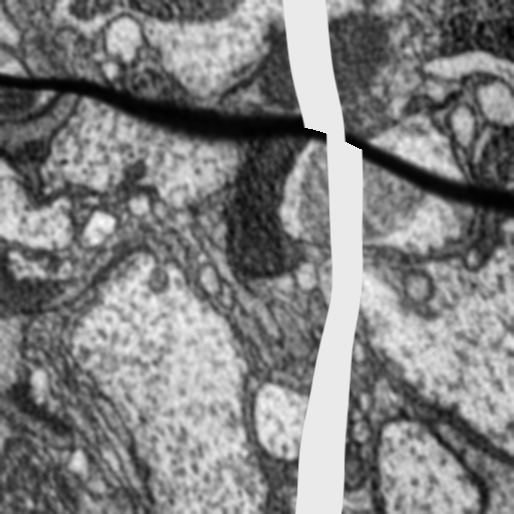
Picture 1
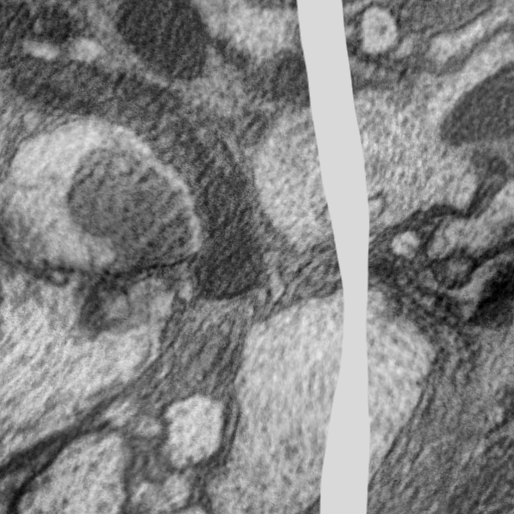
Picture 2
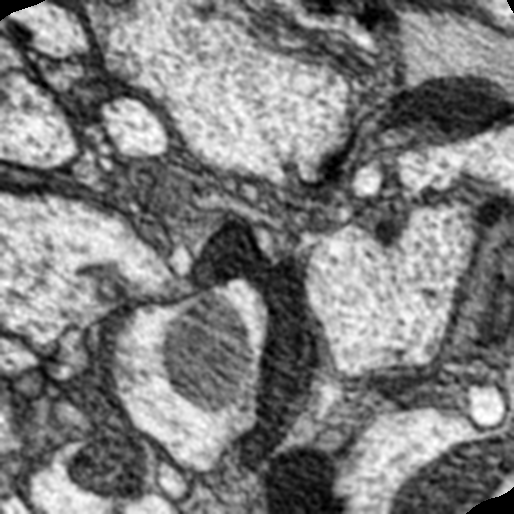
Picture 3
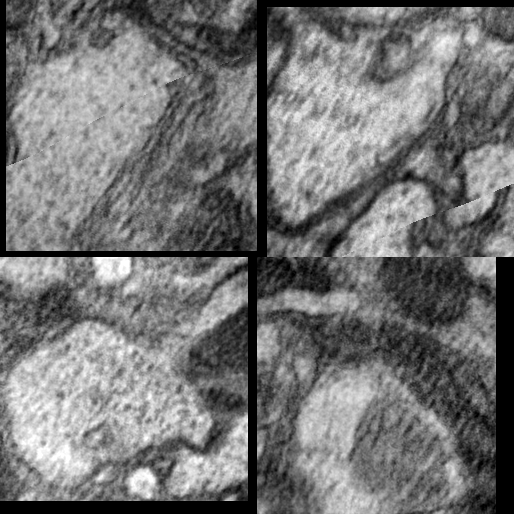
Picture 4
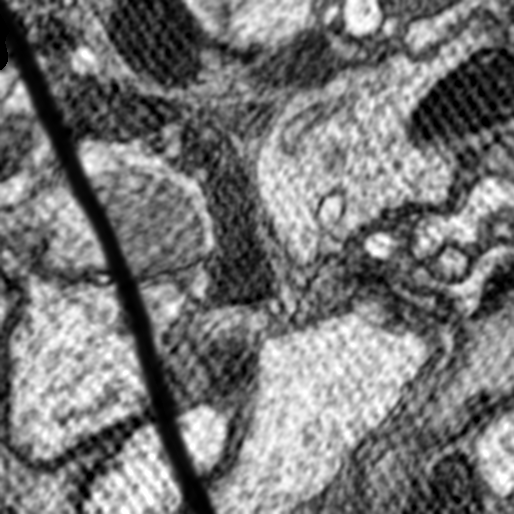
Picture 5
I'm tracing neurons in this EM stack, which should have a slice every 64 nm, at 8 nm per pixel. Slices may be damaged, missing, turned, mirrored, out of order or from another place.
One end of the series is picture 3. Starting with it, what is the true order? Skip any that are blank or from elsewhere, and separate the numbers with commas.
3, 1, 4, 2, 5

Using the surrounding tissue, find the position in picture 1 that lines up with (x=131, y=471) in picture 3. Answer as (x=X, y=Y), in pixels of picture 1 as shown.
(x=493, y=148)

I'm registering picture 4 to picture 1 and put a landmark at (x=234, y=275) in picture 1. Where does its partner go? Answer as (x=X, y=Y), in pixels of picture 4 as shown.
(x=26, y=31)

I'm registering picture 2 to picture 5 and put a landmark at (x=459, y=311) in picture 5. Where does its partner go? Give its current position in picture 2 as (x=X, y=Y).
(x=456, y=316)

